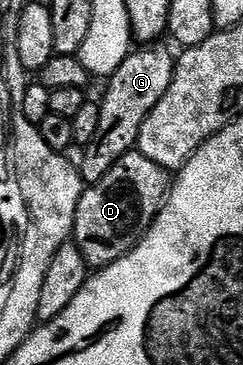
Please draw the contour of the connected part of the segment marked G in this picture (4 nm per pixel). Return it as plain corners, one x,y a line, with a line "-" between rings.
140,45
129,51
126,61
122,61
122,65
118,65
118,69
107,80
108,88
104,91
104,99
99,100
98,133
94,133
94,141
90,141
88,146
83,148
81,155
84,156
78,159
80,175
85,184
91,185
102,181
102,177
106,177
106,173
110,173
110,169
114,169
116,162
136,147
146,117
150,117
154,105
158,105
158,101
162,101
162,97
166,97
166,89
170,89
170,81
174,81
177,56
171,55
166,48
160,46

